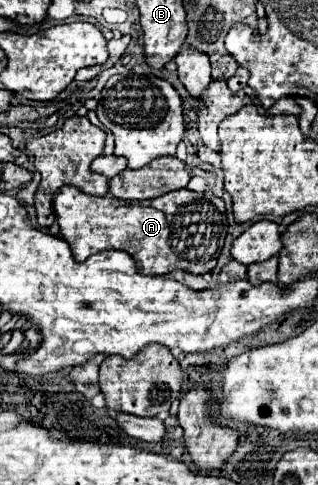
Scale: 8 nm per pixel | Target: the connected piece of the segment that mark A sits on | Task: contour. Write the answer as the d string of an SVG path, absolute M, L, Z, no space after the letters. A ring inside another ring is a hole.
M64 186L54 198L54 210L56 210L56 222L60 226L60 234L68 242L76 262L84 262L88 256L98 254L102 250L124 250L134 258L138 270L146 276L164 276L172 270L184 270L190 274L212 272L222 252L226 230L228 230L226 208L222 198L216 198L212 192L190 192L186 188L174 190L174 194L164 194L154 200L146 200L144 206L144 204L118 200L112 196L102 196L102 198L88 196L74 186Z

